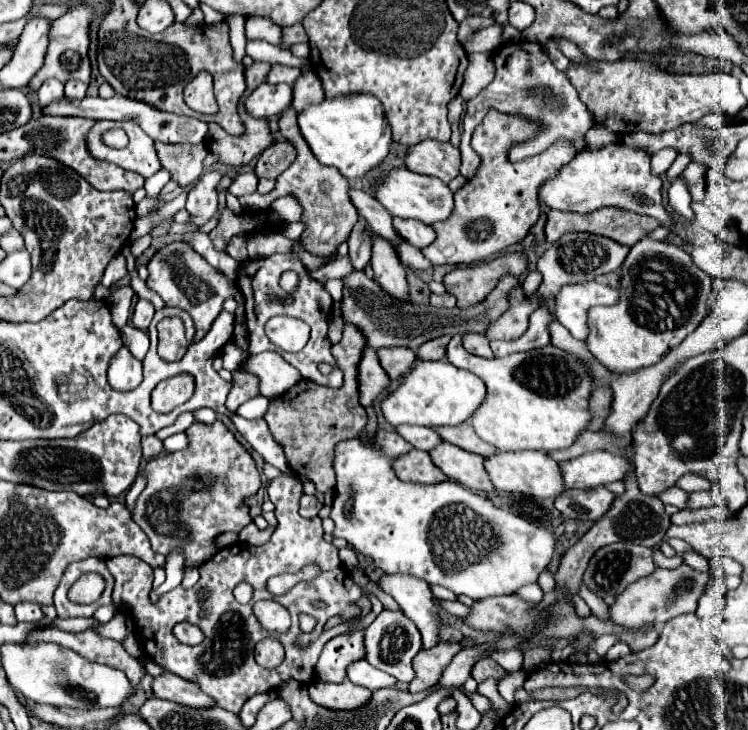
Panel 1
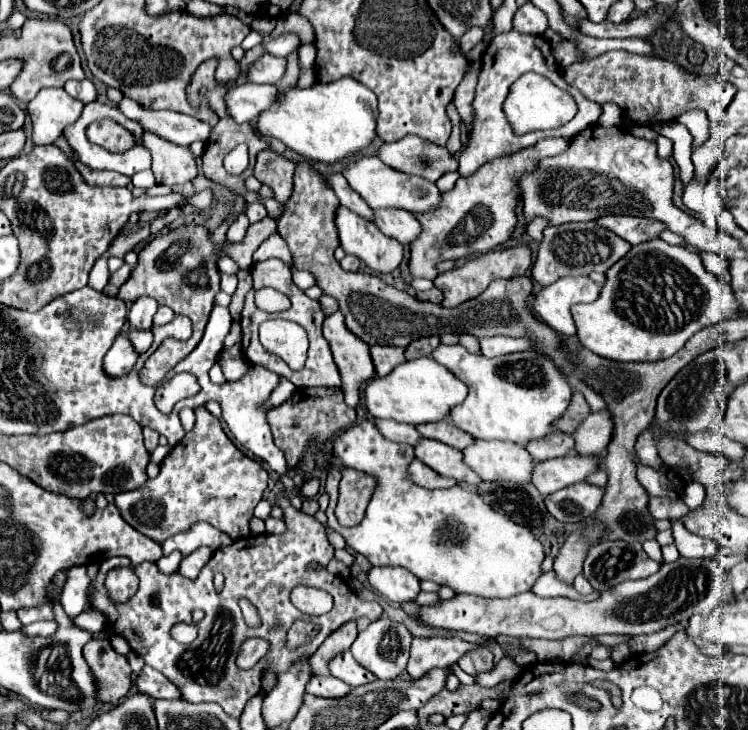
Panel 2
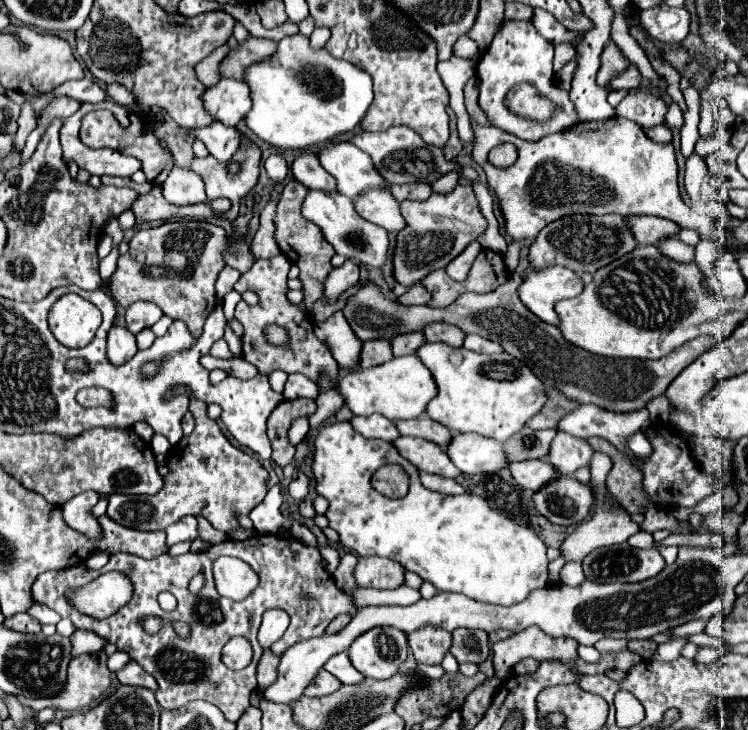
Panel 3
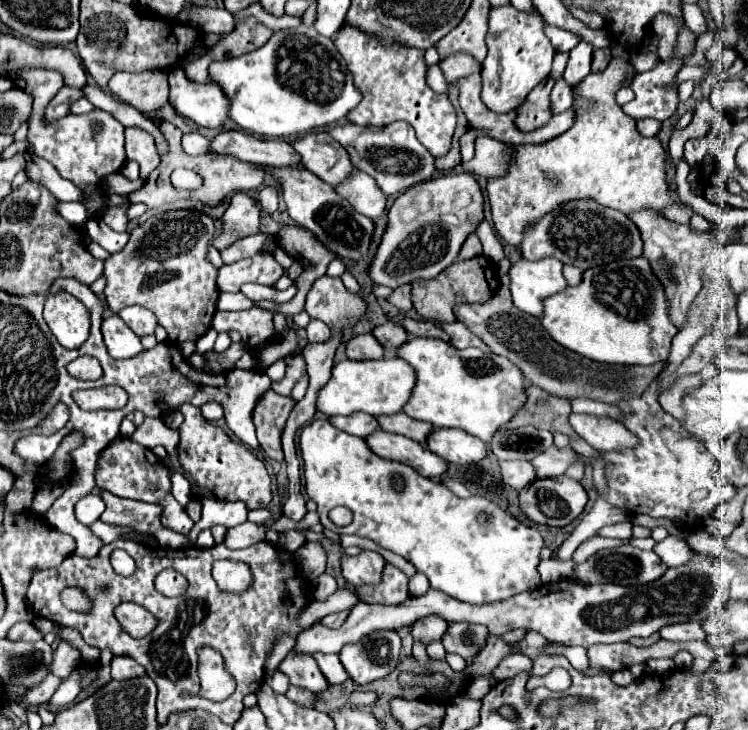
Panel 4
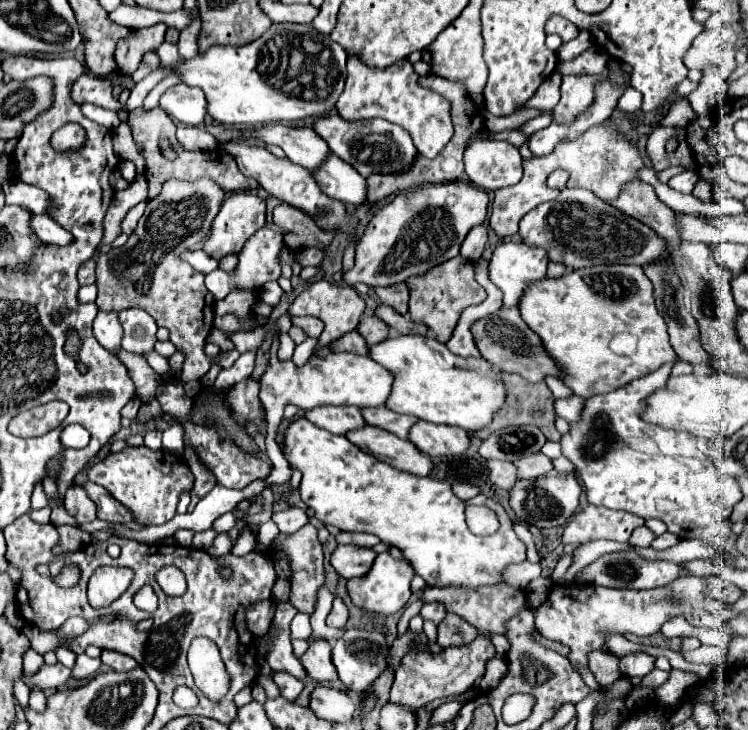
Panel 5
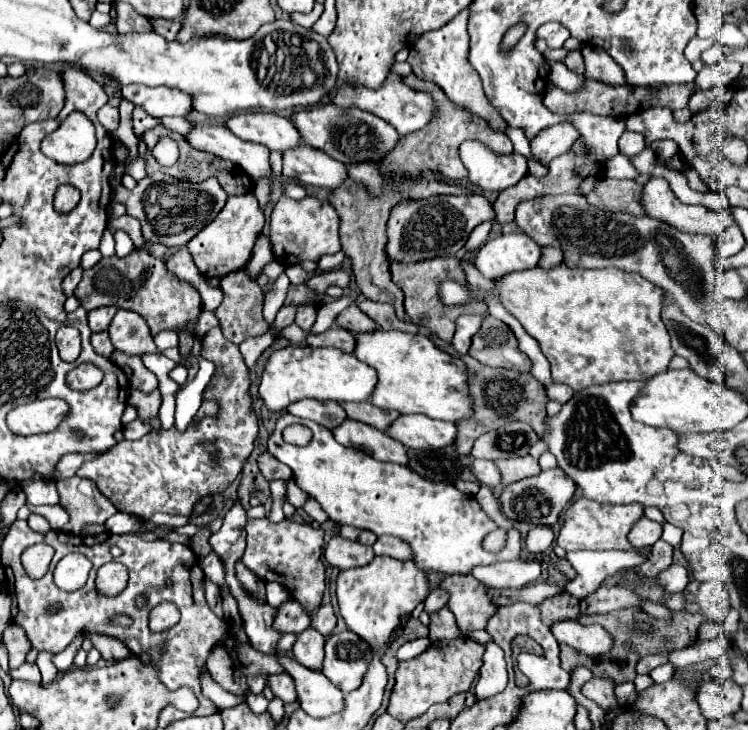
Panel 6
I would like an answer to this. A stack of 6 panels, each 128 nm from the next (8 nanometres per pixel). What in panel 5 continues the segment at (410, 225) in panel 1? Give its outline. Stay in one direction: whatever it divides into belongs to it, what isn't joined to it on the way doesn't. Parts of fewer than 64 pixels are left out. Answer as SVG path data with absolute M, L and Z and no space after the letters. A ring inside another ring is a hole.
M334 154L328 160L324 160L324 168L320 168L320 172L312 172L312 176L320 190L330 198L350 202L356 206L366 202L364 176Z

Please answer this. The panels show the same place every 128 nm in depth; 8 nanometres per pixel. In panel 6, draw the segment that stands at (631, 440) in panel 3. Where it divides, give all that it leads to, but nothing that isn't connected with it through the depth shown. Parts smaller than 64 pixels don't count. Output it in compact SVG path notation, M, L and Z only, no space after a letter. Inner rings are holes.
M556 382L546 384L546 392L548 392L548 398L558 400L560 404L568 402L568 400L572 398L572 394L574 394L572 388L568 388L568 386L564 386L564 384L556 384Z

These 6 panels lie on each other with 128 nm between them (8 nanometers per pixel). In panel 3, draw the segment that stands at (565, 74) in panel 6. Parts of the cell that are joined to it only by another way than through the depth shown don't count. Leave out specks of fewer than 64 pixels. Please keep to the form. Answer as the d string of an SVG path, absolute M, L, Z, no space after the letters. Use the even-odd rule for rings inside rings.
M630 64L624 72L620 72L616 78L608 82L608 90L620 90L620 88L636 88L642 82L642 76L636 68L636 64ZM612 116L608 120L584 122L536 142L520 140L493 126L472 124L472 128L476 136L472 156L488 176L488 188L492 188L506 222L506 234L516 242L536 238L546 224L568 214L652 214L674 220L682 228L694 228L700 232L700 238L718 234L724 248L732 242L722 230L712 230L710 218L704 218L682 202L672 144L648 140L642 128L632 120ZM506 142L518 148L518 160L508 168L494 168L488 162L488 152Z

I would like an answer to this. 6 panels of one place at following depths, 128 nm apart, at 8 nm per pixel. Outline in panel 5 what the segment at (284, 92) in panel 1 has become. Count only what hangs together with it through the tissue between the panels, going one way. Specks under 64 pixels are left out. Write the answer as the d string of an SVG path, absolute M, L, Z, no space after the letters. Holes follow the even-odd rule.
M176 84L162 94L160 108L182 124L198 126L206 116L206 96L200 88Z

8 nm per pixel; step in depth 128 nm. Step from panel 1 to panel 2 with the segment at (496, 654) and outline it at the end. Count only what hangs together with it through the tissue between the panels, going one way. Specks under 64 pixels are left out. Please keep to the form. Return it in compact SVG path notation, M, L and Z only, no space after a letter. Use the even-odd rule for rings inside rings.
M442 636L414 638L408 660L408 674L412 678L422 678L426 672L434 668L448 668L450 664L458 662L458 658L464 652L472 648L476 648L476 644L464 642L460 638L442 638Z

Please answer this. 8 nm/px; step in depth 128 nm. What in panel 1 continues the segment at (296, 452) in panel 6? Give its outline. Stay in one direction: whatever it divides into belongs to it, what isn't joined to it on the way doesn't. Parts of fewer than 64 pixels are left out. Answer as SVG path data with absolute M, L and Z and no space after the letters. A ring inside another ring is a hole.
M376 430L368 442L362 438L352 438L336 444L336 488L330 518L334 520L334 536L344 538L356 552L374 560L374 564L386 574L412 574L428 584L440 584L454 594L466 594L472 600L514 594L522 586L538 580L540 572L550 564L556 538L552 532L526 522L506 510L492 506L490 500L474 494L472 490L460 486L458 482L442 484L408 484L396 478L392 472L392 460L413 448L396 432ZM354 492L354 518L346 520L342 516L342 506L346 498Z

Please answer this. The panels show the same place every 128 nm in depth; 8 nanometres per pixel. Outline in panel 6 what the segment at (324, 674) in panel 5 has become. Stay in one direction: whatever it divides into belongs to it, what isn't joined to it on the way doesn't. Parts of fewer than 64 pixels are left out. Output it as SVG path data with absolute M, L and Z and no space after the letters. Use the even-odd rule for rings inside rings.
M314 628L300 632L292 646L294 658L306 668L320 670L322 660L324 660L324 642L326 642L326 638L320 632L316 632Z

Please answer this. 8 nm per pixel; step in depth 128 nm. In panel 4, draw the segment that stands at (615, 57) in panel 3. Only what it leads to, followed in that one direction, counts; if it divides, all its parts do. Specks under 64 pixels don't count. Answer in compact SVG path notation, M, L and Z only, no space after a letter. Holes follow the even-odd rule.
M610 47L596 48L592 54L592 72L601 72L606 69L612 59Z

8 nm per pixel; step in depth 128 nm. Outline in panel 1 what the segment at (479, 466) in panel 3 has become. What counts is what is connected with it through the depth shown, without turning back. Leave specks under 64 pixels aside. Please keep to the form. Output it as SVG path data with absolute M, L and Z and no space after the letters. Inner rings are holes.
M538 450L498 452L496 456L484 458L484 470L488 472L494 488L498 488L498 490L530 494L530 496L538 496L538 498L554 498L564 490L558 462Z

